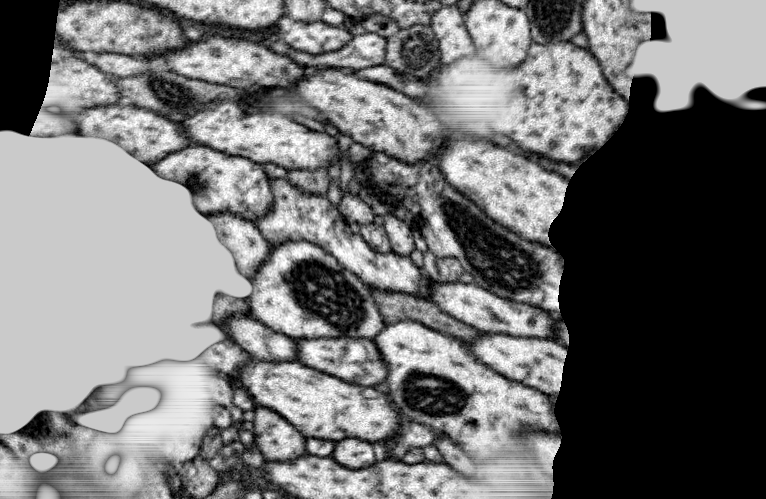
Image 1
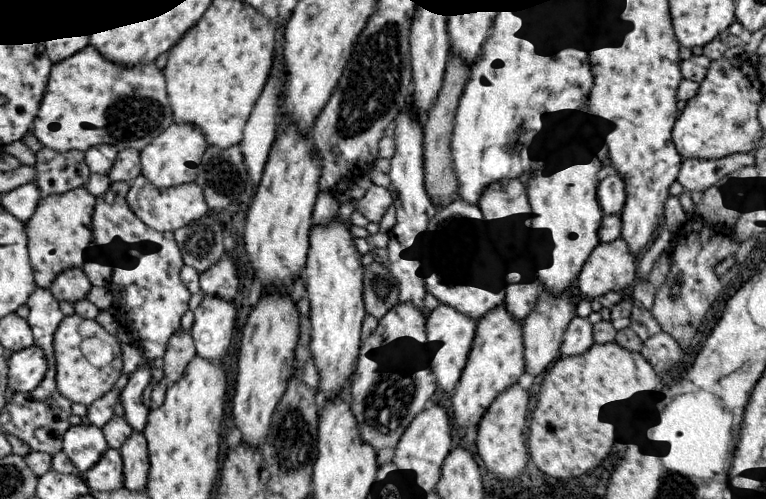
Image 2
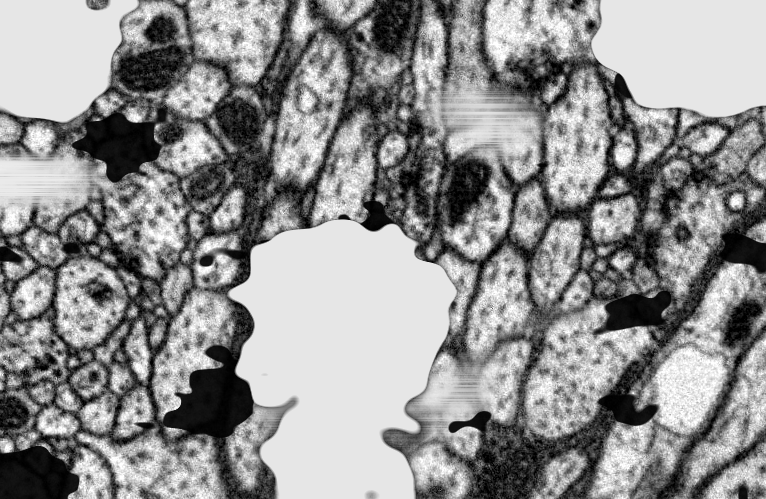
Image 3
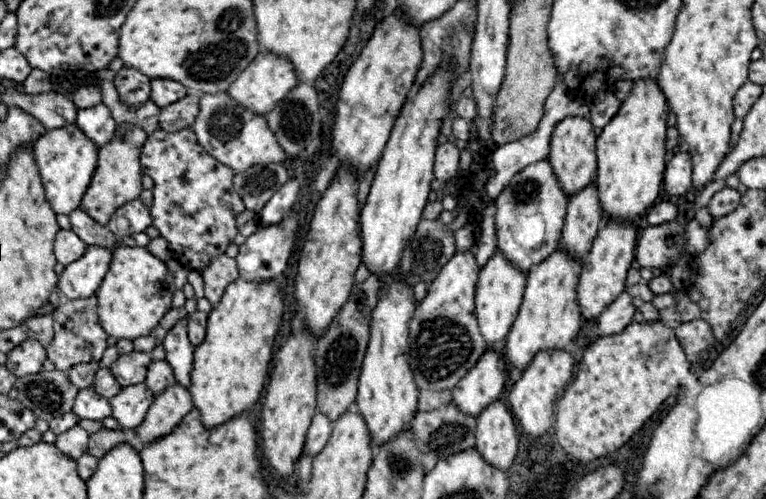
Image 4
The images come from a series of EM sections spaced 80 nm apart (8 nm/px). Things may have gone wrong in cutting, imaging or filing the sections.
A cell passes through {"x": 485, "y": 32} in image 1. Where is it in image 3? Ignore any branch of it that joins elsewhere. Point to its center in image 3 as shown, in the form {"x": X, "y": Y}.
{"x": 198, "y": 92}

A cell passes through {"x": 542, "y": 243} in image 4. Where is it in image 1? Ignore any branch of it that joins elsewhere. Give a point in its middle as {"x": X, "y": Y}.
{"x": 306, "y": 295}

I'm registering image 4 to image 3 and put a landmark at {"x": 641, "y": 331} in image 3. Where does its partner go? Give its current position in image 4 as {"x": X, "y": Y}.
{"x": 679, "y": 360}

